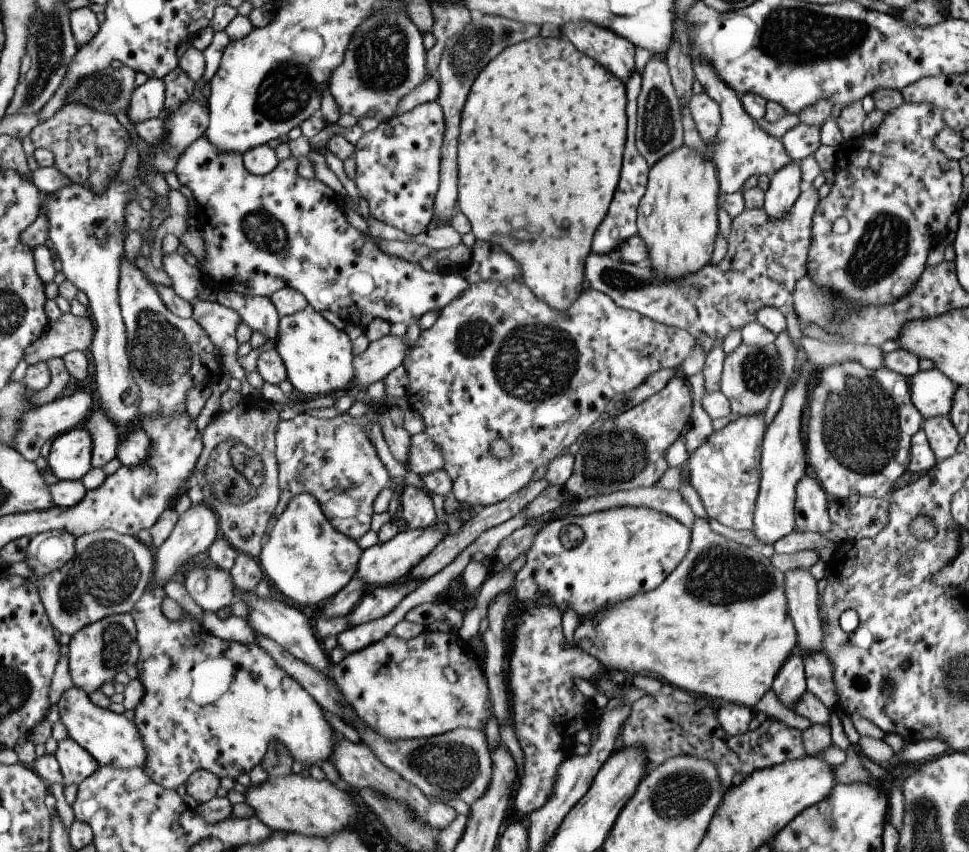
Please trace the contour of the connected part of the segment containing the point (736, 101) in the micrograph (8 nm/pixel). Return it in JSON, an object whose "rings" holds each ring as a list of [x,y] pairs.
{"rings":[[[693,56],[690,62],[694,79],[703,88],[703,93],[719,106],[720,124],[713,140],[713,148],[710,148],[712,152],[709,156],[715,168],[721,195],[738,192],[743,182],[748,180],[751,174],[755,177],[767,175],[769,172],[777,172],[785,164],[793,162],[783,150],[780,140],[768,136],[767,132],[745,113],[740,98],[731,88],[728,88],[721,78],[717,78],[717,74],[713,72],[713,68],[707,62],[699,60],[697,56]]]}

